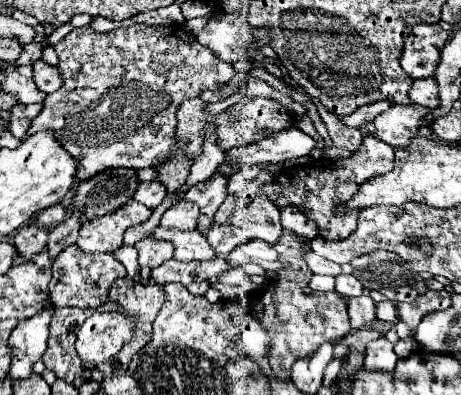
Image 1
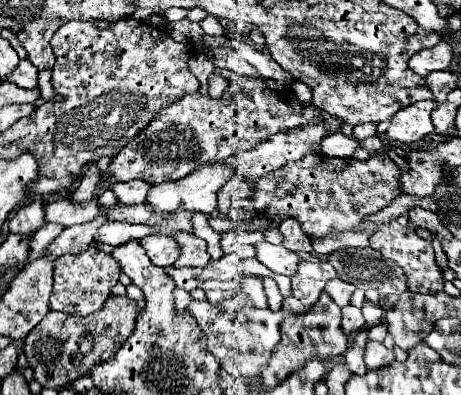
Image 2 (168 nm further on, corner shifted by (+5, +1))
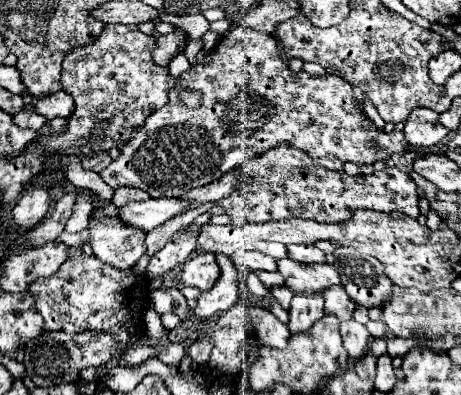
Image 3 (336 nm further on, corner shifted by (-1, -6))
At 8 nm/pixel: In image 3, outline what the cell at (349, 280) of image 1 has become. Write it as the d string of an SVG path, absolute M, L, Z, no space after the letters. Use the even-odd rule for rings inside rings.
M328 288L328 292L322 292L324 296L324 314L332 314L338 320L348 320L352 318L352 312L356 308L356 304L348 298L346 290L340 288Z

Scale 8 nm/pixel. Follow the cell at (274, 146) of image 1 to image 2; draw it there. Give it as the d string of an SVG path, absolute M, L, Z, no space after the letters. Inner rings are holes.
M212 161L208 165L202 165L200 169L196 169L194 173L190 173L180 181L154 185L150 189L148 203L154 205L154 209L162 211L190 209L190 211L212 213L216 211L216 193L236 173L230 169L232 167L224 165L222 161Z

